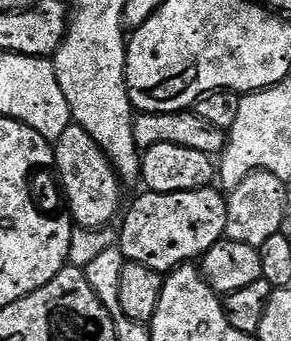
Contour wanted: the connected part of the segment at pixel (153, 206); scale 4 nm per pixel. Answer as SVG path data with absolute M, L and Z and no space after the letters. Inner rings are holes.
M218 187L190 189L188 192L157 193L144 191L144 196L139 196L131 204L131 209L124 211L121 216L123 226L118 229L117 247L123 252L126 261L140 263L150 270L162 274L190 265L198 261L218 240L224 239L226 230L227 199Z

